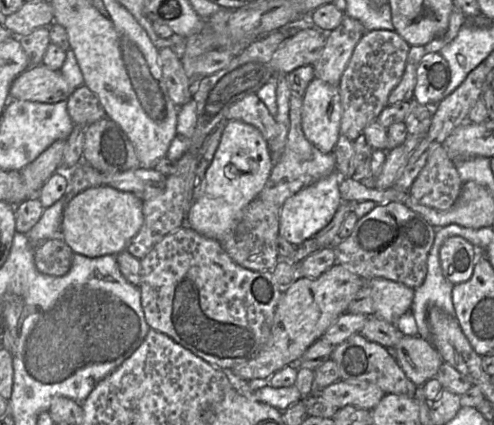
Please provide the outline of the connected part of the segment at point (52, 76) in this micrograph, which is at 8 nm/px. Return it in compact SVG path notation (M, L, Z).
M44 64L29 67L12 82L10 100L26 100L41 103L66 101L72 89L60 70L52 70Z

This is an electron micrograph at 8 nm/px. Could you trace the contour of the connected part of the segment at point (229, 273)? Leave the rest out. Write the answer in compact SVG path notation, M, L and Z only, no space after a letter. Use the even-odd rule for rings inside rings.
M184 225L164 236L140 262L142 277L138 288L141 292L141 304L145 320L151 329L164 333L194 355L224 371L231 371L237 365L244 364L254 358L267 342L274 319L274 313L282 294L280 286L277 285L273 279L271 270L257 272L236 264L222 248L219 241L199 234L188 225Z

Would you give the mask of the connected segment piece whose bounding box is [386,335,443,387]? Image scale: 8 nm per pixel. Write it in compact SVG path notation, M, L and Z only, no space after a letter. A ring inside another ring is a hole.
M403 335L393 348L386 350L394 357L406 377L417 387L436 377L443 362L431 342L419 335Z

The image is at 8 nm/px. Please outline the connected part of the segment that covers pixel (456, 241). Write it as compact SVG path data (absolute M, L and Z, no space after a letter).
M460 236L447 238L439 252L442 274L453 285L471 278L478 258L478 248Z

